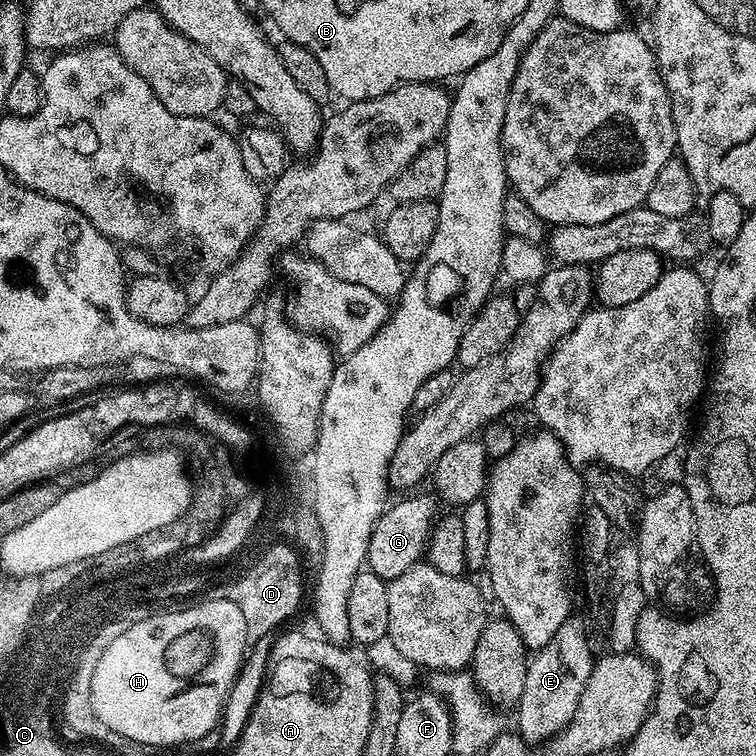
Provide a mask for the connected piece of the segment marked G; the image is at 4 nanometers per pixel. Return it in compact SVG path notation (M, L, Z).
M412 496L409 500L398 501L397 504L396 501L389 503L370 534L367 571L390 581L398 578L398 574L406 574L406 570L425 559L428 539L432 536L432 529L438 519L437 501L429 496Z

